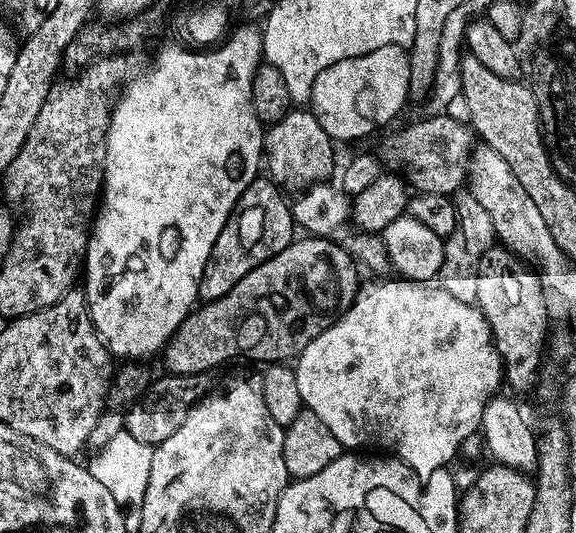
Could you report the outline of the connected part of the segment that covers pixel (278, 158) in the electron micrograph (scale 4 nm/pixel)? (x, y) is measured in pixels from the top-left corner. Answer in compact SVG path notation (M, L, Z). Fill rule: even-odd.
M303 107L292 108L280 121L266 130L263 139L265 169L280 186L301 185L308 187L326 182L335 169L333 139L321 127L319 118Z

